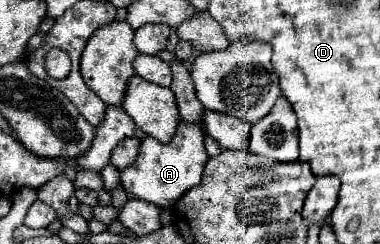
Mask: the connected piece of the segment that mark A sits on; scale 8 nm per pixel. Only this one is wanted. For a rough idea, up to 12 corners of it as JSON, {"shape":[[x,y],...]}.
{"shape":[[200,126],[142,140],[122,170],[134,198],[172,208],[200,184],[208,154]]}

